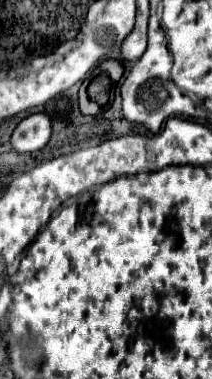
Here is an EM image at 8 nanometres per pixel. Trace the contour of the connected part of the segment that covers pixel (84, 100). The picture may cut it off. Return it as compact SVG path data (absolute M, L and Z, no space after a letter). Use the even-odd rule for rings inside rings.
M86 83L82 85L82 89L80 89L80 109L82 109L82 113L84 115L98 115L100 111L102 111L102 105L100 103L96 103L96 101L92 101L92 99L88 99L88 93L86 93Z

